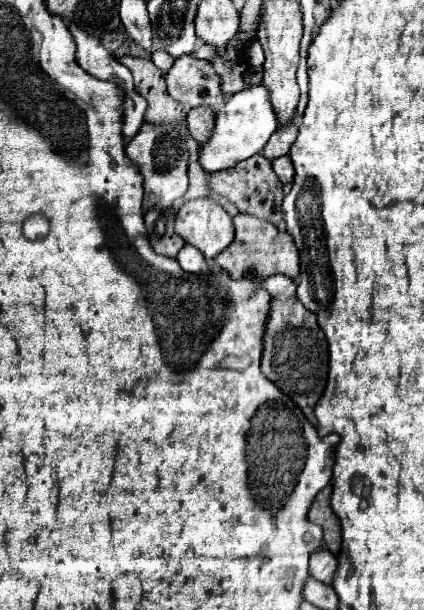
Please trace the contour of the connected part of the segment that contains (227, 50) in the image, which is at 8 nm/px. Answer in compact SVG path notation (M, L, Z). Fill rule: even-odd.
M233 37L227 45L218 48L215 57L211 59L213 69L221 77L221 91L225 97L231 97L237 91L247 89L243 75L248 72L249 64L246 53L240 51L239 39Z

